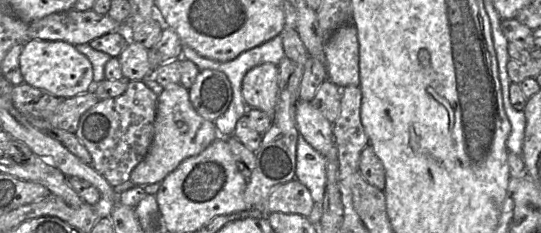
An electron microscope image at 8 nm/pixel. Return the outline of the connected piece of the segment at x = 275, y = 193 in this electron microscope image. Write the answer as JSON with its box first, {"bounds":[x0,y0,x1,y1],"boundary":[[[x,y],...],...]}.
{"bounds":[266,180,315,217],"boundary":[[[293,180],[274,187],[267,199],[266,214],[273,212],[300,214],[308,217],[315,202],[308,188]]]}

